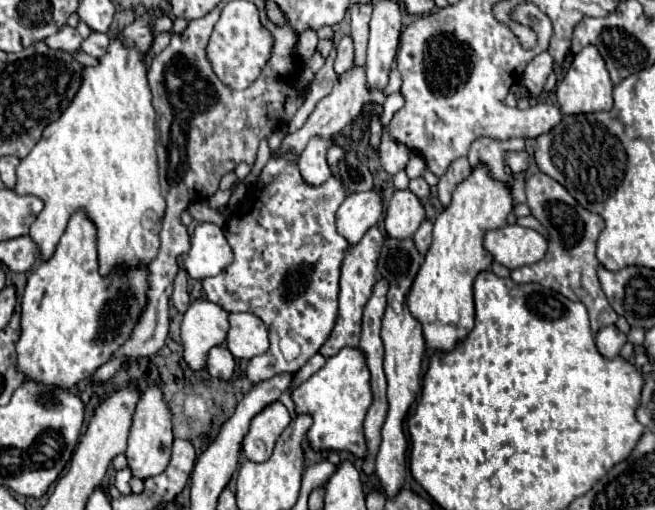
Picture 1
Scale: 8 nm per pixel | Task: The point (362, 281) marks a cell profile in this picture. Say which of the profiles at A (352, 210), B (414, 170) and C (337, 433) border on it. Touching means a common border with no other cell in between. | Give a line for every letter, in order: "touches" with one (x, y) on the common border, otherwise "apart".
A: touches (364, 234)
B: apart
C: touches (342, 348)

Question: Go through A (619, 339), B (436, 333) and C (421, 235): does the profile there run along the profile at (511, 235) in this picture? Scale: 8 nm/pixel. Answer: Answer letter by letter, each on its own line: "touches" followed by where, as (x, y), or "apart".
A: apart
B: touches (483, 243)
C: apart

